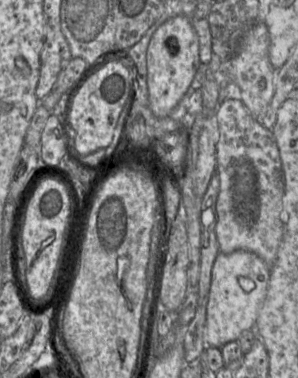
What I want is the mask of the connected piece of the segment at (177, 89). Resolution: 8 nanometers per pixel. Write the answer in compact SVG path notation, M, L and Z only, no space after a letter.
M175 16L163 22L149 42L146 60L150 108L155 116L168 117L191 87L201 65L199 40L191 20Z

